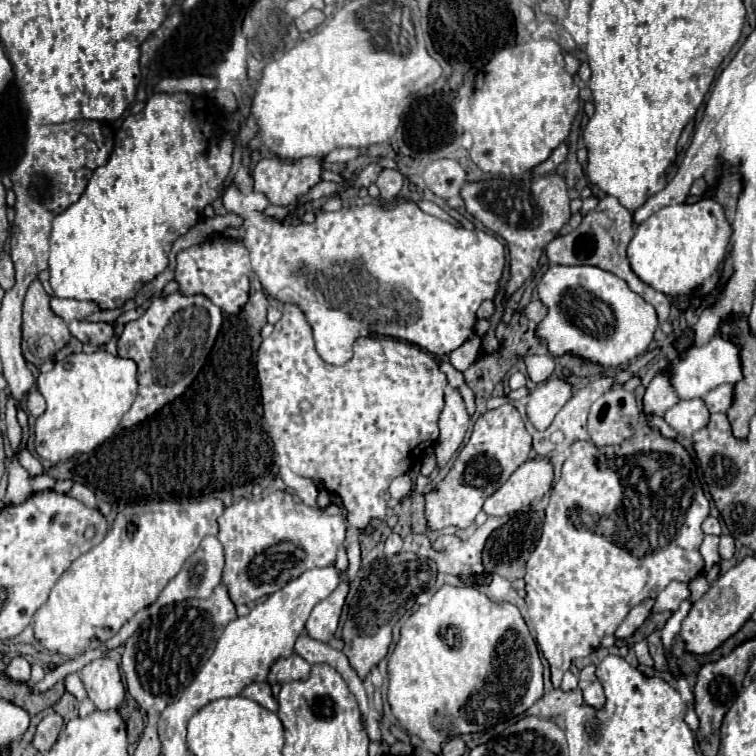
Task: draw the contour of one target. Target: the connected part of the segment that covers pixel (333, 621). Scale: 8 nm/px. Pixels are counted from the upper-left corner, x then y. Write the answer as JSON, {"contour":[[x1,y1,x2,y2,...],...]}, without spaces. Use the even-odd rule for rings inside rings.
{"contour":[[343,580,331,596,321,600,313,608,313,612,305,624,305,632,309,638,313,638,317,642,329,642,335,636,347,592,349,592,349,584,347,584,347,580]]}

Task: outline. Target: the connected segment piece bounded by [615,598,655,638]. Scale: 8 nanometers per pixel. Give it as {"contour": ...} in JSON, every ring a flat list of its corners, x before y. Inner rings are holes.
{"contour":[[649,598,649,600,645,600,643,604,635,606,635,608,627,614,627,618,623,620,623,624,617,628,615,636,617,636,617,638,627,638,627,636,631,636,631,634,645,622,645,618,649,616,653,604,655,604,655,602]]}

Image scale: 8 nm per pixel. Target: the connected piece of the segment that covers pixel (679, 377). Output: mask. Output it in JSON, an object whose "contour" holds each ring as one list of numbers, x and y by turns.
{"contour":[[719,334,711,338,709,344,701,348,689,348,685,356,671,366,671,384,677,390,677,396,681,400,691,400,691,398,703,398,707,392,713,388,731,382,737,384,741,380,741,346,733,344,729,340,723,340]]}

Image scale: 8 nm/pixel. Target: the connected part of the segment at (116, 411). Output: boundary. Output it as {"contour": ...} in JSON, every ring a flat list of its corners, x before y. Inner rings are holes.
{"contour":[[97,350,97,352,91,352,91,354,77,352,77,354,69,354,61,362,57,362,51,372,39,374,37,388,47,402,45,414,35,422,37,454,45,460,61,462,61,460,73,458,75,454,93,452,109,436,115,434,121,418,131,408,131,404,135,402,135,396,137,396,137,364,129,358,113,356,105,350]]}

